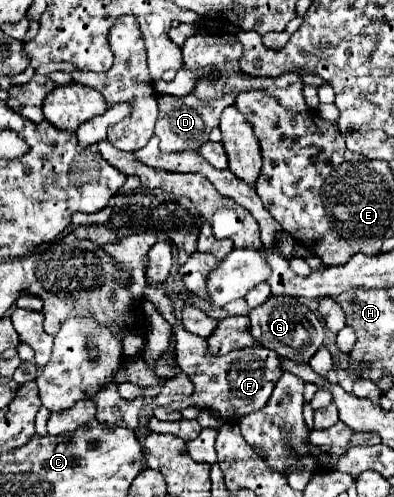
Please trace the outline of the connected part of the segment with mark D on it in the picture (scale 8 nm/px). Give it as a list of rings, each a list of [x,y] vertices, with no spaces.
[[[160,94],[158,106],[160,116],[154,128],[154,134],[160,138],[160,150],[164,152],[184,152],[184,150],[198,150],[204,142],[208,142],[208,134],[220,122],[220,114],[226,106],[234,104],[234,96],[222,96],[216,102],[200,102],[192,94],[188,96],[170,96]]]

